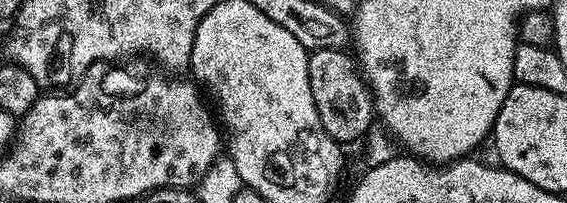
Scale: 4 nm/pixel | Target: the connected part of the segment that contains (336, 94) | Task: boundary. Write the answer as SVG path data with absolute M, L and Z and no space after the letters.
M328 49L316 50L308 58L308 83L312 88L312 99L315 100L316 111L319 112L320 123L323 124L324 130L335 139L339 144L346 142L357 143L365 139L368 128L375 125L376 111L374 100L365 78L362 77L355 59L345 54L345 49Z

